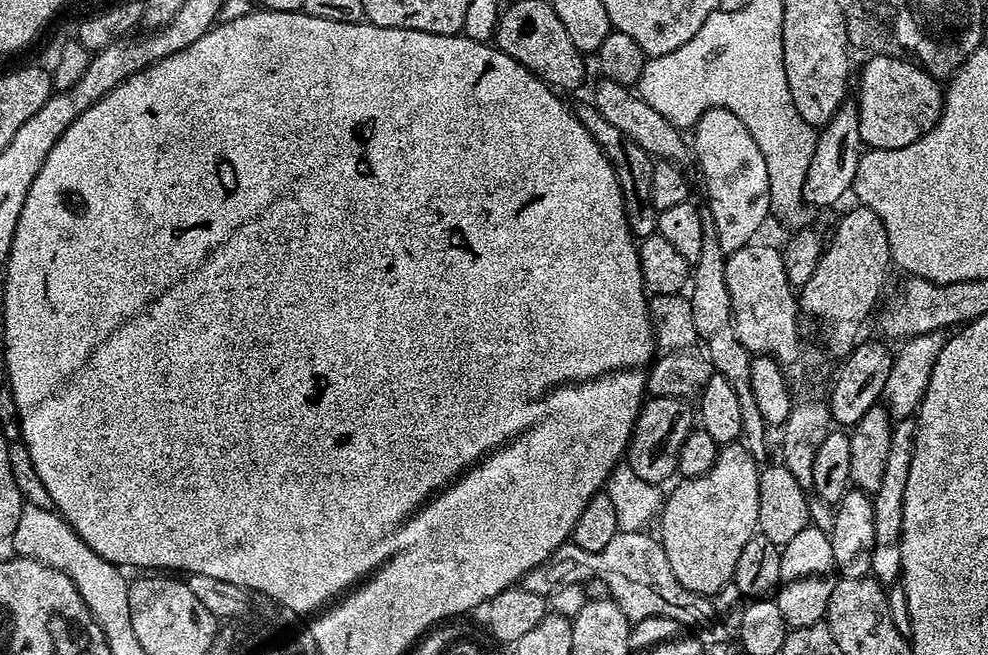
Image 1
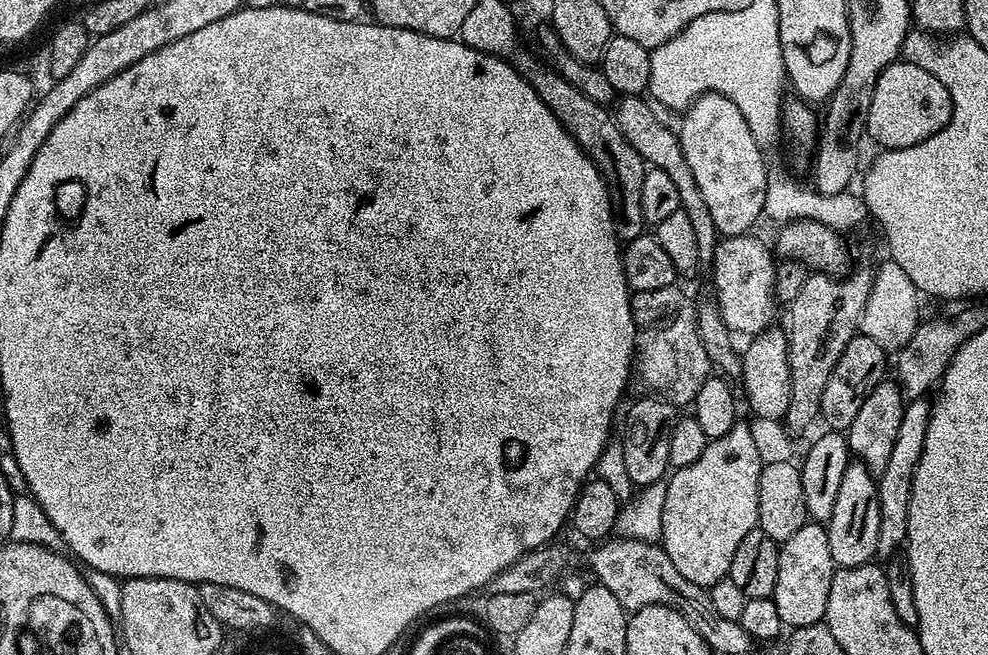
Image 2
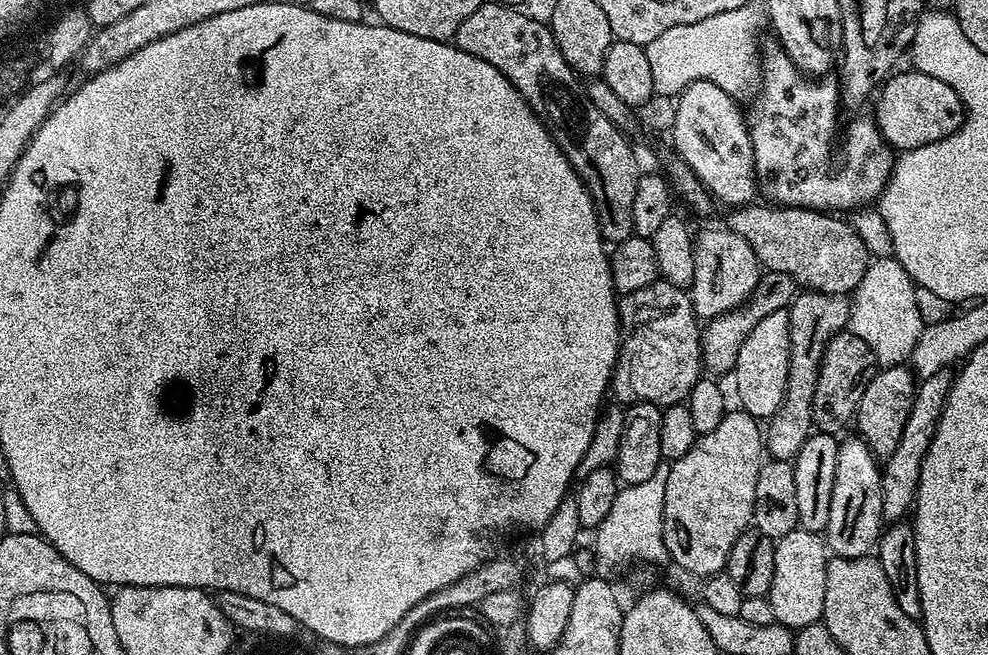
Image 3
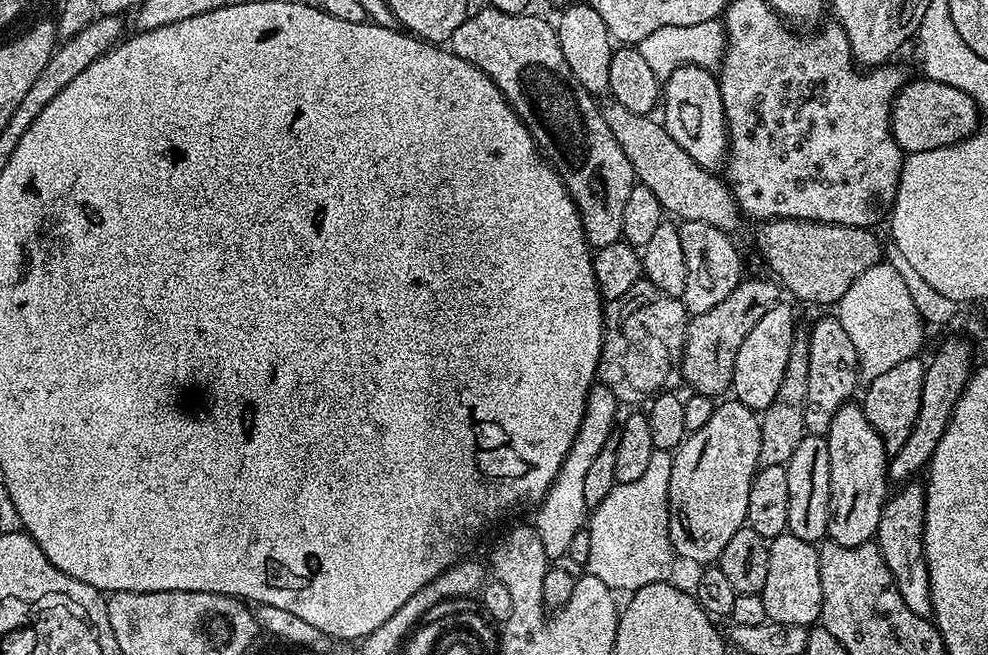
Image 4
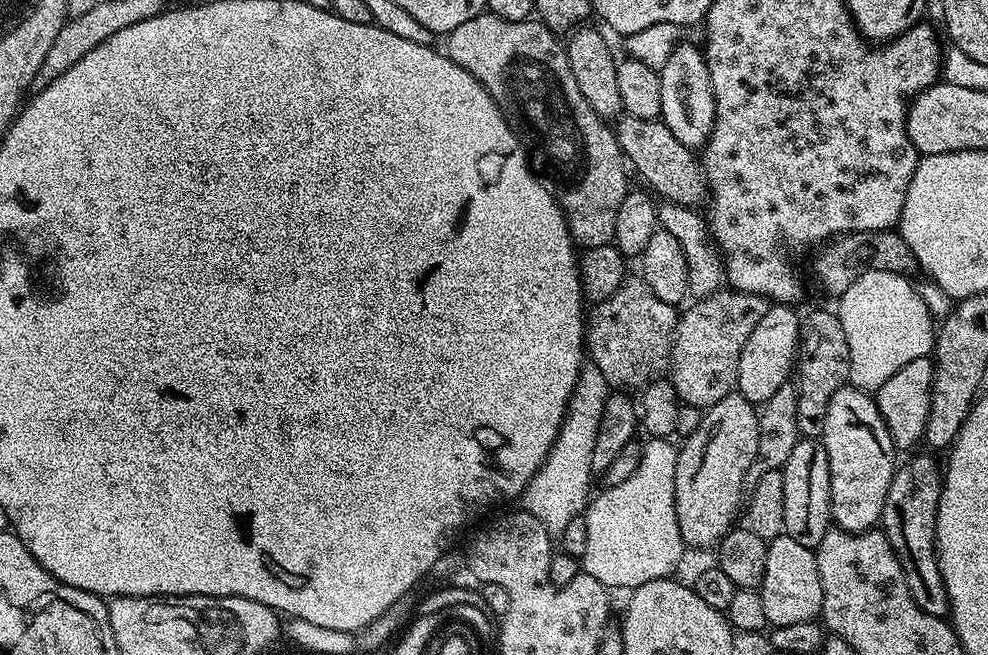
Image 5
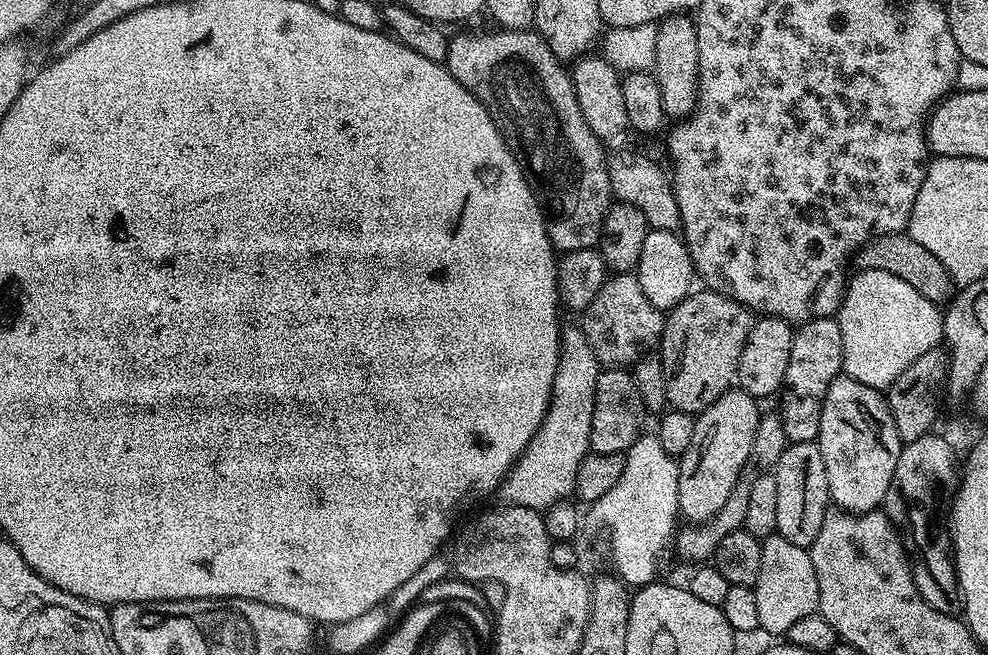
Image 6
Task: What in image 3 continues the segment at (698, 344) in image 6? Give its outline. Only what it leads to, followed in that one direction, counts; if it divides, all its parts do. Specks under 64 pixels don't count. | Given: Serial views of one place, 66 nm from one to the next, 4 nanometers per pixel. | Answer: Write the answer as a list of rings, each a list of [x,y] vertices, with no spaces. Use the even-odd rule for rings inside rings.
[[[765,271],[756,284],[756,289],[748,295],[746,303],[730,310],[726,314],[716,316],[703,325],[700,333],[700,358],[705,369],[712,372],[731,373],[736,366],[738,350],[742,350],[742,342],[766,314],[774,314],[774,310],[782,310],[792,303],[797,295],[798,285],[786,274]]]

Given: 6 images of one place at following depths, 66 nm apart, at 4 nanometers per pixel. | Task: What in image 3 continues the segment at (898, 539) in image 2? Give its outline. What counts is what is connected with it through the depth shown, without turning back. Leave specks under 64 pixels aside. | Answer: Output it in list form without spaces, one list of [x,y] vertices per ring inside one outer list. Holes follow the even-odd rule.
[[[943,370],[930,374],[930,378],[917,383],[914,406],[910,406],[910,418],[906,418],[902,439],[898,442],[894,454],[890,454],[890,458],[883,461],[880,470],[882,514],[885,521],[903,521],[913,511],[918,482],[922,474],[922,462],[926,458],[926,450],[930,450],[930,442],[934,442],[934,434],[938,430],[938,422],[942,418],[942,410],[946,406],[946,398],[949,390],[952,389],[953,379],[951,371]]]

